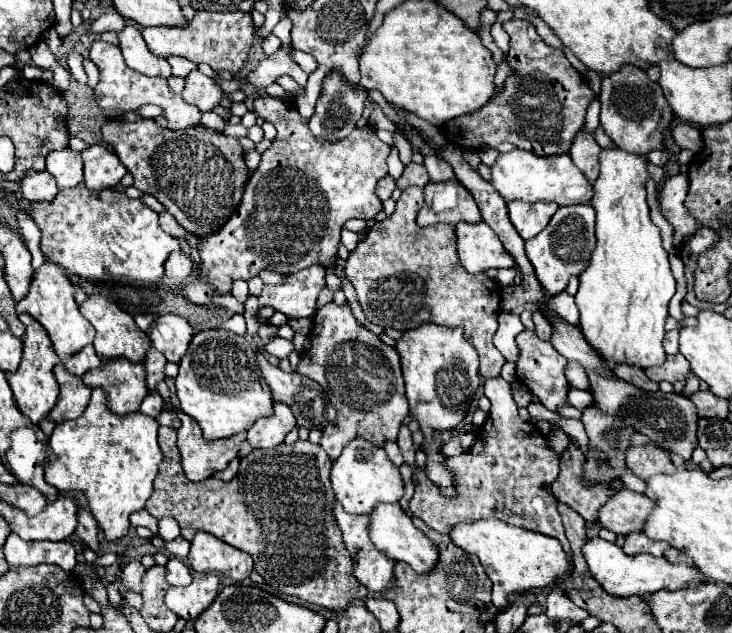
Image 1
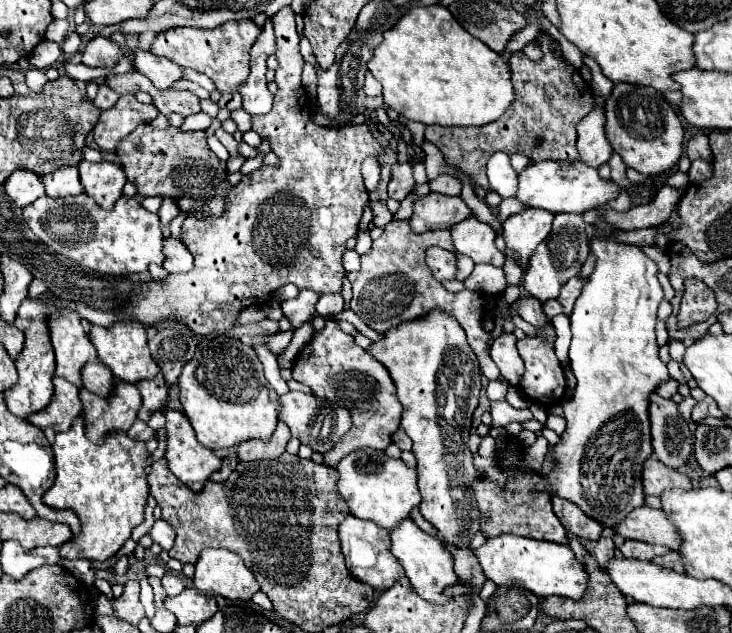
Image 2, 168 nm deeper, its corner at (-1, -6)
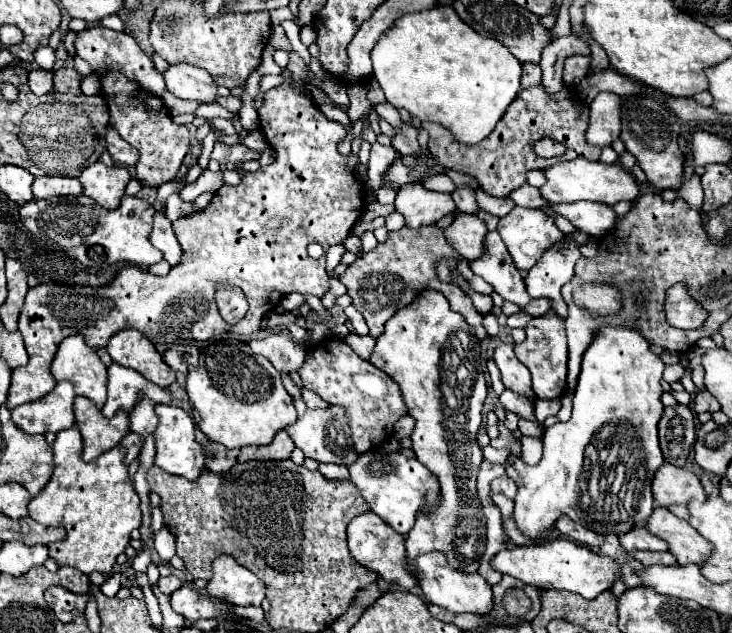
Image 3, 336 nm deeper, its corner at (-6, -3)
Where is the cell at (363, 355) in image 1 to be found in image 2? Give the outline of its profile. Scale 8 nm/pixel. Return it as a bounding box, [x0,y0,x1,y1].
[292,320,402,468]

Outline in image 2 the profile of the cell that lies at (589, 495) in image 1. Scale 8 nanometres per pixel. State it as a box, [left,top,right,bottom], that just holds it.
[552,496,602,540]

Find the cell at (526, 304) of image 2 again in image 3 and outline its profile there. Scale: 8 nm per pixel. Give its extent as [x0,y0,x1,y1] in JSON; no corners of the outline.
[469,231,531,309]

